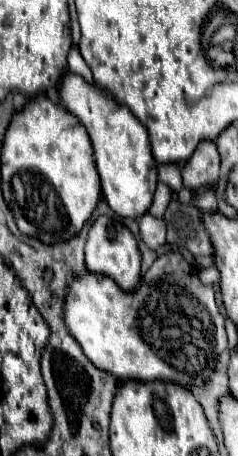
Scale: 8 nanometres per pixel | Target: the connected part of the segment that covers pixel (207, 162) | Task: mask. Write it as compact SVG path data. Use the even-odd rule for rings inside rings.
M203 141L183 167L183 185L191 191L213 187L219 181L219 153L215 143Z

